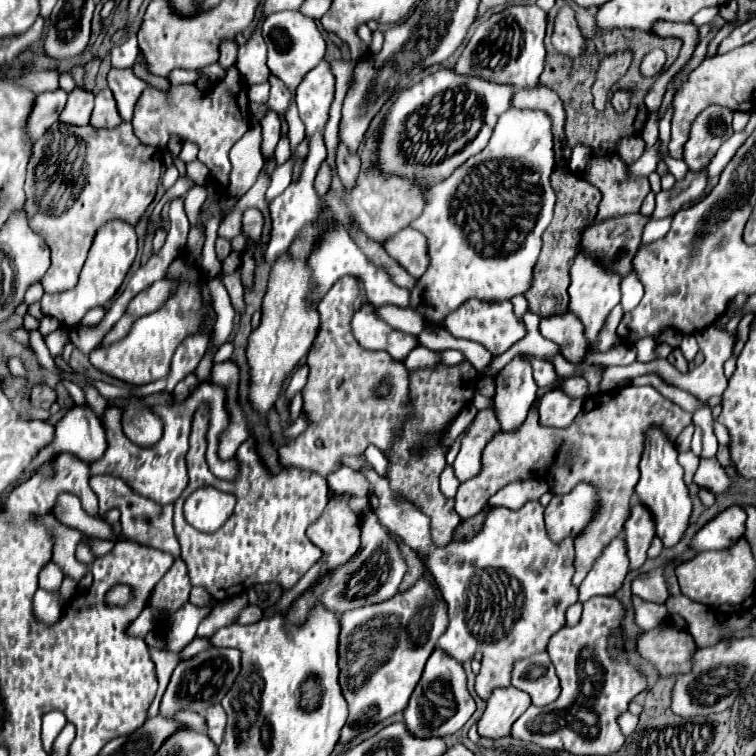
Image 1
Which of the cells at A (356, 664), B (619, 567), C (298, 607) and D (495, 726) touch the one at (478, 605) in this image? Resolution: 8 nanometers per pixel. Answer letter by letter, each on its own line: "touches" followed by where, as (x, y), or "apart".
A: touches (448, 620)
B: touches (578, 593)
C: touches (379, 521)
D: touches (496, 689)

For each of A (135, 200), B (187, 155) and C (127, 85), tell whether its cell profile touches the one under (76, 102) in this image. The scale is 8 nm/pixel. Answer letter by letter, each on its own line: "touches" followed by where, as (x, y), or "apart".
A: touches (73, 125)
B: apart
C: apart

